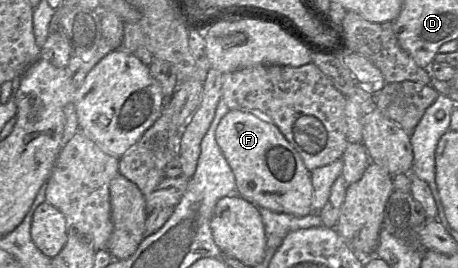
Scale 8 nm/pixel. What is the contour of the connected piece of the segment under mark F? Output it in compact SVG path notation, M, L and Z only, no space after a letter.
M229 110L215 131L216 142L231 167L236 193L259 208L298 217L312 213L310 171L279 129L265 116Z

